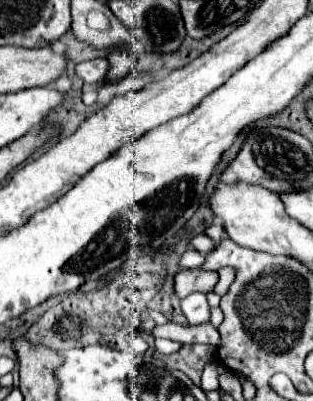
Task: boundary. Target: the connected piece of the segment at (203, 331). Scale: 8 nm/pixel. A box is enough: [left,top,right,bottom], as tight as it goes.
[150,322,220,348]

